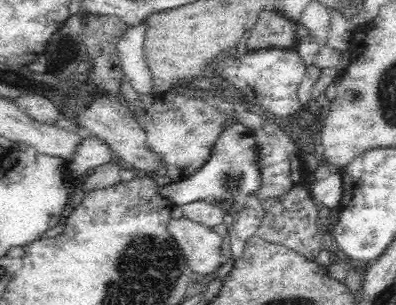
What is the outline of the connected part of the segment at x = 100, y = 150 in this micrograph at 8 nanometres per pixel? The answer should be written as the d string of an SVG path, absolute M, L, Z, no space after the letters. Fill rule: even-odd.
M86 133L78 154L69 160L70 170L75 179L82 180L94 168L116 160L109 143L103 138Z

